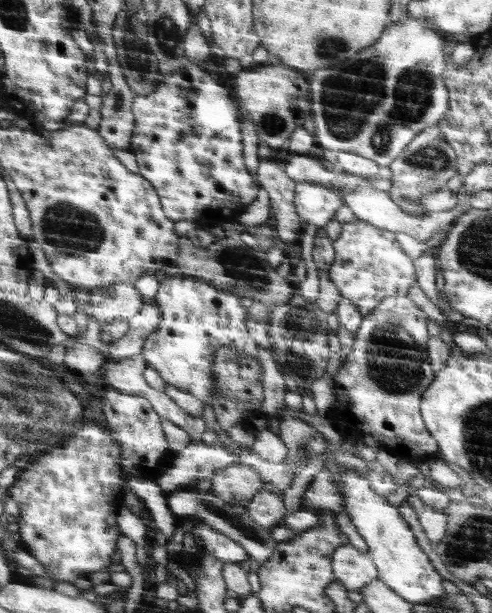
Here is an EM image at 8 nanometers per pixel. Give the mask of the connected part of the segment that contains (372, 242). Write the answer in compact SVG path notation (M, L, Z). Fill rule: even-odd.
M358 218L343 223L341 228L340 236L333 241L335 258L328 275L341 297L353 301L363 316L374 311L384 298L404 294L416 283L413 260L402 250L395 233L378 229Z

